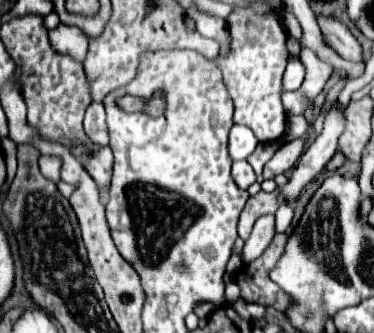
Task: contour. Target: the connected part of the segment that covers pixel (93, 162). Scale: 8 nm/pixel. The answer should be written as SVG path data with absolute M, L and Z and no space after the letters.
M105 146L101 150L93 150L91 156L81 158L81 164L85 164L87 172L91 174L91 178L97 182L99 188L109 186L111 180L111 166L113 166L113 154L111 148Z

